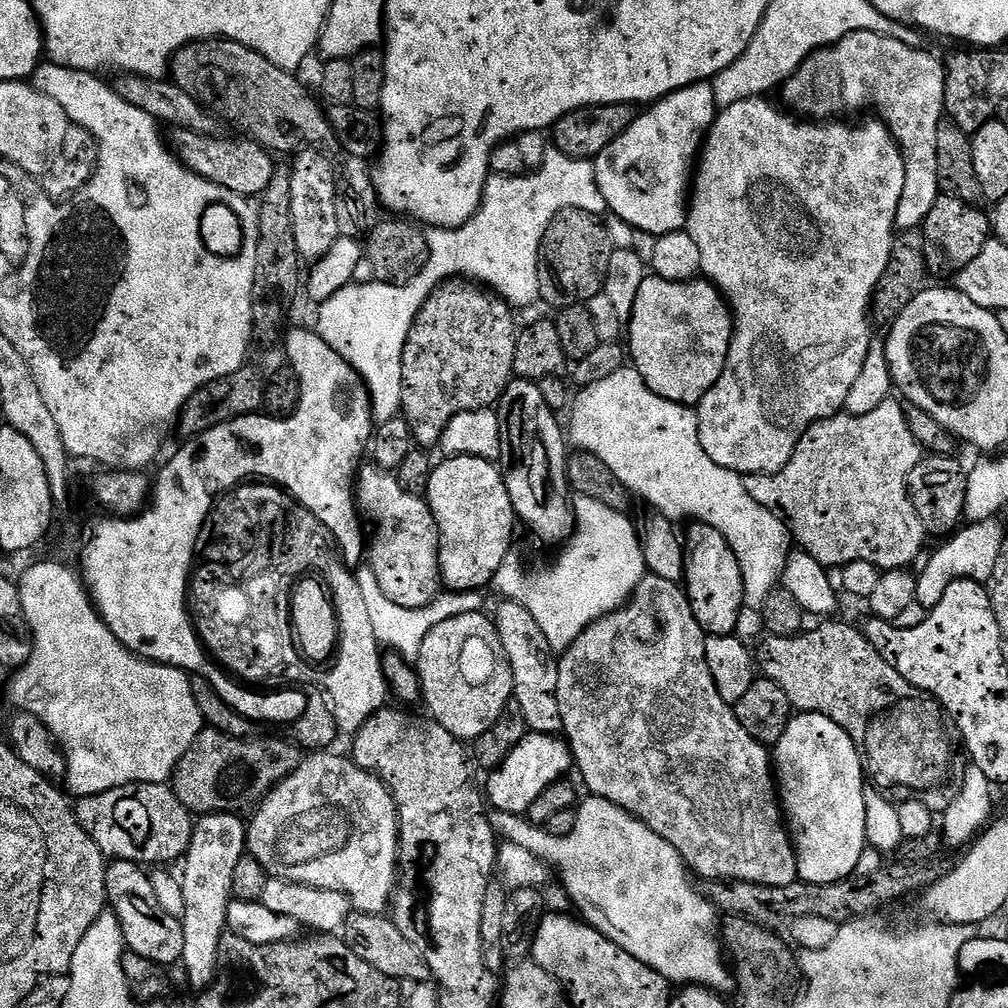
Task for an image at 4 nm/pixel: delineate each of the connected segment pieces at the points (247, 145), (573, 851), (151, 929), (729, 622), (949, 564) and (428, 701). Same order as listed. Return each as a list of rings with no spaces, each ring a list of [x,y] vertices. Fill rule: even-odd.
[[[177,128],[171,133],[170,147],[180,163],[185,164],[191,172],[198,174],[202,178],[206,178],[210,183],[222,186],[226,190],[230,190],[236,196],[245,198],[259,198],[264,195],[266,186],[270,186],[270,178],[274,178],[277,165],[272,164],[274,160],[273,153],[267,148],[257,144],[255,140],[247,138],[236,138],[240,140],[219,140],[219,135],[203,136],[201,132],[191,132],[185,128]]]
[[[589,795],[587,799],[579,801],[580,808],[575,809],[574,830],[570,830],[566,838],[554,838],[554,834],[533,824],[523,815],[511,816],[508,812],[493,811],[490,819],[493,828],[507,843],[530,850],[530,854],[543,860],[549,869],[556,871],[557,868],[560,871],[560,880],[569,898],[576,903],[575,911],[587,923],[610,938],[610,942],[622,946],[626,954],[634,954],[638,962],[657,972],[669,985],[695,986],[717,994],[724,994],[727,988],[729,991],[733,987],[734,976],[729,965],[728,968],[724,965],[726,949],[722,943],[721,929],[716,924],[718,909],[703,891],[696,892],[683,856],[674,850],[674,846],[670,846],[670,842],[666,842],[666,838],[654,834],[650,826],[642,823],[637,816],[614,806],[614,802],[594,795]]]
[[[112,860],[106,867],[107,903],[122,926],[127,951],[161,966],[179,965],[184,959],[184,926],[177,917],[166,914],[154,895],[151,875],[129,860]]]
[[[692,522],[687,525],[688,536],[683,537],[684,542],[684,579],[682,587],[688,593],[688,601],[694,610],[694,618],[704,627],[705,633],[710,636],[731,636],[738,626],[740,611],[745,608],[744,602],[744,579],[742,570],[738,566],[738,558],[734,558],[734,550],[714,530],[714,526],[706,526],[699,522]]]
[[[999,519],[983,520],[977,524],[971,523],[959,529],[928,560],[928,565],[916,577],[916,602],[910,603],[898,616],[892,620],[896,629],[908,630],[920,626],[925,621],[928,610],[938,606],[942,594],[946,594],[946,586],[955,580],[979,580],[988,582],[995,577],[996,563],[1000,557],[1002,546],[1006,542],[1004,528]]]
[[[466,610],[457,616],[446,618],[446,622],[438,622],[420,647],[420,657],[414,661],[414,669],[420,679],[422,704],[425,704],[427,715],[440,723],[442,730],[450,730],[458,742],[475,742],[509,707],[512,695],[512,671],[506,658],[506,650],[502,650],[502,638],[498,638],[493,617],[483,616],[480,612]],[[468,640],[480,640],[486,646],[496,646],[492,652],[496,654],[496,662],[492,674],[484,682],[464,682],[466,660],[458,660],[458,654],[466,654],[464,646]]]

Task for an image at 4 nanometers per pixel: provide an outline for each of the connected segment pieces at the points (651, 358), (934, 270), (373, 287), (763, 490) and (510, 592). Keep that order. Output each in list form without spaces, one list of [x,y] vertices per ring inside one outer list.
[[[655,274],[645,275],[634,314],[626,324],[631,367],[642,374],[654,394],[675,404],[699,405],[726,366],[733,327],[728,301],[707,279],[670,282]]]
[[[941,194],[934,202],[934,210],[930,210],[930,214],[924,219],[922,231],[924,241],[926,242],[926,262],[928,263],[929,273],[933,277],[936,276],[952,276],[959,277],[962,270],[966,270],[966,266],[970,266],[970,262],[974,262],[974,258],[978,258],[978,254],[982,254],[982,246],[986,246],[986,242],[990,238],[990,216],[974,204],[967,204],[953,196],[945,196]]]
[[[550,150],[546,154],[541,168],[529,171],[522,176],[489,175],[488,185],[484,188],[484,200],[480,209],[460,228],[433,228],[427,233],[428,261],[413,280],[408,284],[382,284],[375,282],[368,285],[347,284],[338,294],[319,305],[320,313],[316,316],[315,331],[354,370],[364,379],[368,389],[368,397],[372,399],[372,419],[376,424],[390,422],[401,415],[402,409],[402,354],[408,341],[410,330],[414,326],[416,316],[422,310],[429,296],[441,284],[453,278],[467,278],[501,296],[513,309],[528,308],[540,300],[540,279],[538,278],[538,262],[540,261],[540,243],[551,226],[552,220],[559,212],[568,208],[577,208],[593,212],[603,217],[608,212],[606,198],[602,198],[602,190],[596,181],[596,170],[592,160],[575,160],[559,150]]]
[[[890,398],[886,402],[882,402],[882,406],[878,406],[878,410],[870,410],[870,414],[862,414],[861,416],[841,414],[831,416],[829,420],[819,420],[814,426],[810,426],[810,430],[806,430],[806,434],[802,434],[790,462],[786,462],[786,466],[781,472],[771,474],[753,472],[744,476],[744,485],[750,494],[750,498],[754,498],[754,502],[758,502],[758,506],[773,512],[788,527],[793,541],[809,556],[813,556],[819,564],[823,564],[825,568],[843,566],[850,562],[870,562],[881,570],[907,569],[919,558],[920,551],[924,548],[924,539],[926,539],[924,523],[918,518],[918,514],[912,505],[912,500],[908,496],[908,476],[914,470],[914,466],[918,466],[921,458],[922,449],[920,443],[914,438],[914,434],[910,434],[910,426],[906,426],[904,404],[899,399]]]
[[[576,496],[574,500],[574,511],[576,513],[576,527],[571,536],[568,537],[566,543],[559,549],[560,557],[557,558],[556,564],[548,564],[545,568],[540,568],[537,572],[524,572],[524,568],[520,565],[520,560],[516,554],[510,554],[506,558],[506,562],[498,570],[494,581],[494,588],[501,593],[501,597],[514,600],[516,603],[526,606],[526,610],[530,610],[530,614],[534,614],[534,622],[538,622],[538,626],[542,629],[542,634],[546,634],[546,638],[550,642],[553,652],[563,654],[568,651],[568,647],[574,643],[578,637],[583,634],[593,622],[608,616],[611,612],[617,612],[619,608],[623,608],[628,603],[633,590],[639,586],[646,575],[644,566],[644,551],[640,548],[641,533],[632,525],[631,515],[614,510],[610,506],[606,506],[602,502],[594,502],[594,498],[586,498],[585,496]]]

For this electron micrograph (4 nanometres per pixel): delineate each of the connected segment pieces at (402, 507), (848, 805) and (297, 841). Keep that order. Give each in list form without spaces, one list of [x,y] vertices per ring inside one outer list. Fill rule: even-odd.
[[[375,466],[359,469],[354,491],[366,529],[366,564],[372,567],[375,587],[380,588],[394,606],[424,608],[432,603],[442,588],[440,531],[427,499],[410,494],[393,473]]]
[[[817,712],[793,715],[786,726],[786,734],[782,734],[774,746],[774,779],[782,793],[782,812],[796,849],[799,879],[807,884],[828,884],[851,877],[866,847],[866,777],[864,763],[850,734],[846,734],[838,722],[830,722],[830,718]]]
[[[312,754],[301,759],[299,766],[260,801],[254,812],[256,817],[253,818],[252,824],[250,820],[246,828],[247,855],[258,858],[258,862],[262,862],[262,866],[273,880],[289,880],[311,888],[334,890],[347,896],[349,905],[355,911],[383,913],[389,907],[392,893],[396,891],[398,857],[400,855],[400,814],[396,810],[396,803],[392,795],[389,794],[388,787],[379,778],[373,776],[371,772],[362,770],[347,755],[344,755],[345,757],[328,755],[332,754]]]

